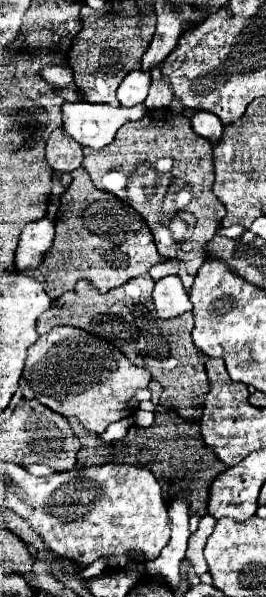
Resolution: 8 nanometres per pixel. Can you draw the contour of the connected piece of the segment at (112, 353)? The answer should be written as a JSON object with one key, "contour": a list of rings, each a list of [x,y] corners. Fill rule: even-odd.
{"contour":[[[55,326],[49,334],[39,336],[27,352],[23,378],[43,406],[67,418],[75,416],[97,434],[105,432],[111,422],[135,414],[139,404],[133,400],[133,392],[151,380],[147,370],[131,364],[113,344],[71,326]]]}

